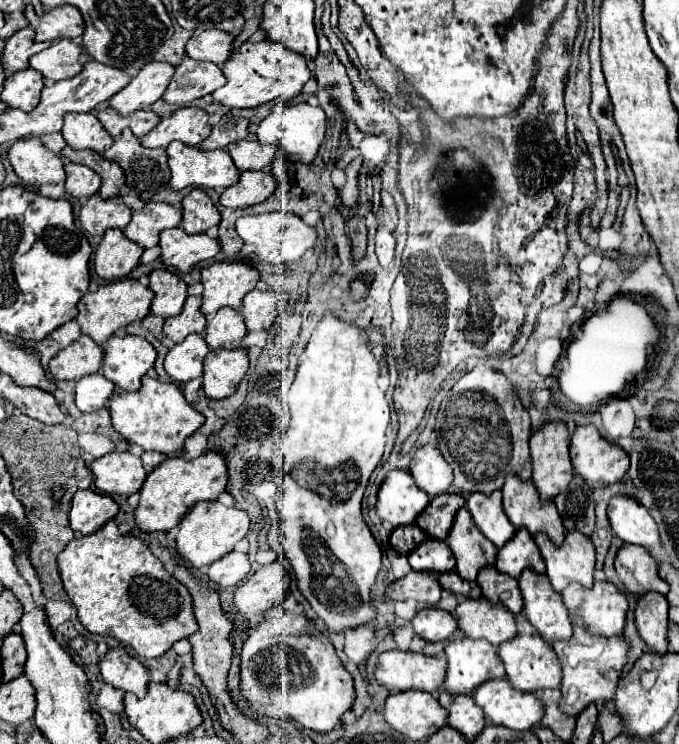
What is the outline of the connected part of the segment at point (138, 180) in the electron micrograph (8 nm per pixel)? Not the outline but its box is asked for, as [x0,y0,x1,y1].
[104,130,170,200]

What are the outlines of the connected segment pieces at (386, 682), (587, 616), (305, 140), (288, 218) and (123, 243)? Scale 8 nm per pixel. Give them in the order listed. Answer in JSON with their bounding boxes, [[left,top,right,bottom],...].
[[374,650,444,692],[562,582,628,638],[258,104,326,164],[236,212,316,264],[94,230,144,280]]

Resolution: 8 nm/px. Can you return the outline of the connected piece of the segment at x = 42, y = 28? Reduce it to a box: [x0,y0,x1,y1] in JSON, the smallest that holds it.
[24,6,84,40]

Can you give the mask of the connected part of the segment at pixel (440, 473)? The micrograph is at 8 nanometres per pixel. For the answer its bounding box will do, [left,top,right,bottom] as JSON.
[410,444,452,498]

